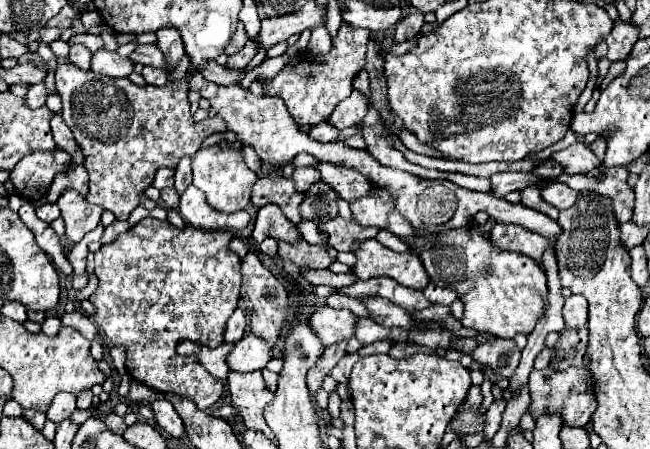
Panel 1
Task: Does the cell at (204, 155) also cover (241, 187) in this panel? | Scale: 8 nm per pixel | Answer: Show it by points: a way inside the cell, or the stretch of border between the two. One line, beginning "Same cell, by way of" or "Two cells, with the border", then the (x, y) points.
Same cell, by way of (216, 167), (236, 187)

